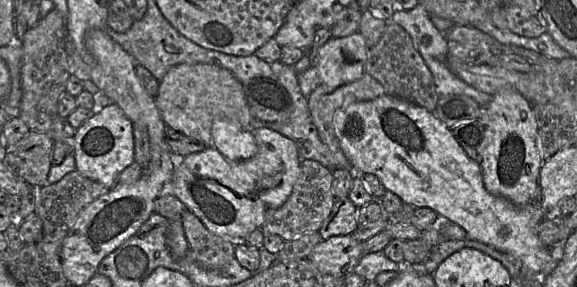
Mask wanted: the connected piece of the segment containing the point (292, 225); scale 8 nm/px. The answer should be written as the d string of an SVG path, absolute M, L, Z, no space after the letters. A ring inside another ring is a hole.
M302 160L300 176L291 195L283 205L269 212L268 218L261 227L263 233L275 234L284 241L290 241L303 234L320 230L330 215L335 201L332 181L332 170L315 160Z

